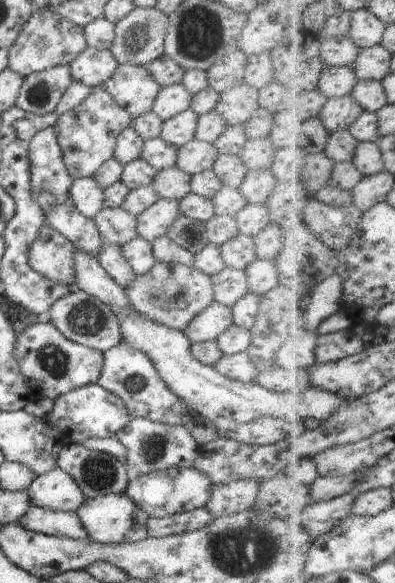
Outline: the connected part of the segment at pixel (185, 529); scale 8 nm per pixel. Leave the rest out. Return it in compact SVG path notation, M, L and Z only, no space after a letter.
M206 508L193 509L162 518L149 518L146 527L147 535L150 538L160 538L188 533L202 529L212 519L212 515L206 511Z

